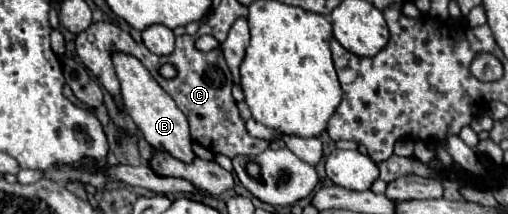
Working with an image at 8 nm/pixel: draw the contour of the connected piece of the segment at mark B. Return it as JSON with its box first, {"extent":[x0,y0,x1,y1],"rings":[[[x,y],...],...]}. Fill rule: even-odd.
{"extent":[112,54,196,162],"rings":[[[114,54],[112,60],[114,60],[116,74],[120,78],[126,112],[134,120],[138,130],[144,134],[144,138],[150,142],[150,146],[156,150],[168,150],[168,154],[172,154],[174,158],[180,158],[180,162],[192,162],[192,158],[196,158],[196,154],[192,150],[194,140],[190,136],[190,126],[188,126],[186,116],[174,104],[174,100],[158,86],[158,82],[152,78],[152,74],[134,56]]]}

